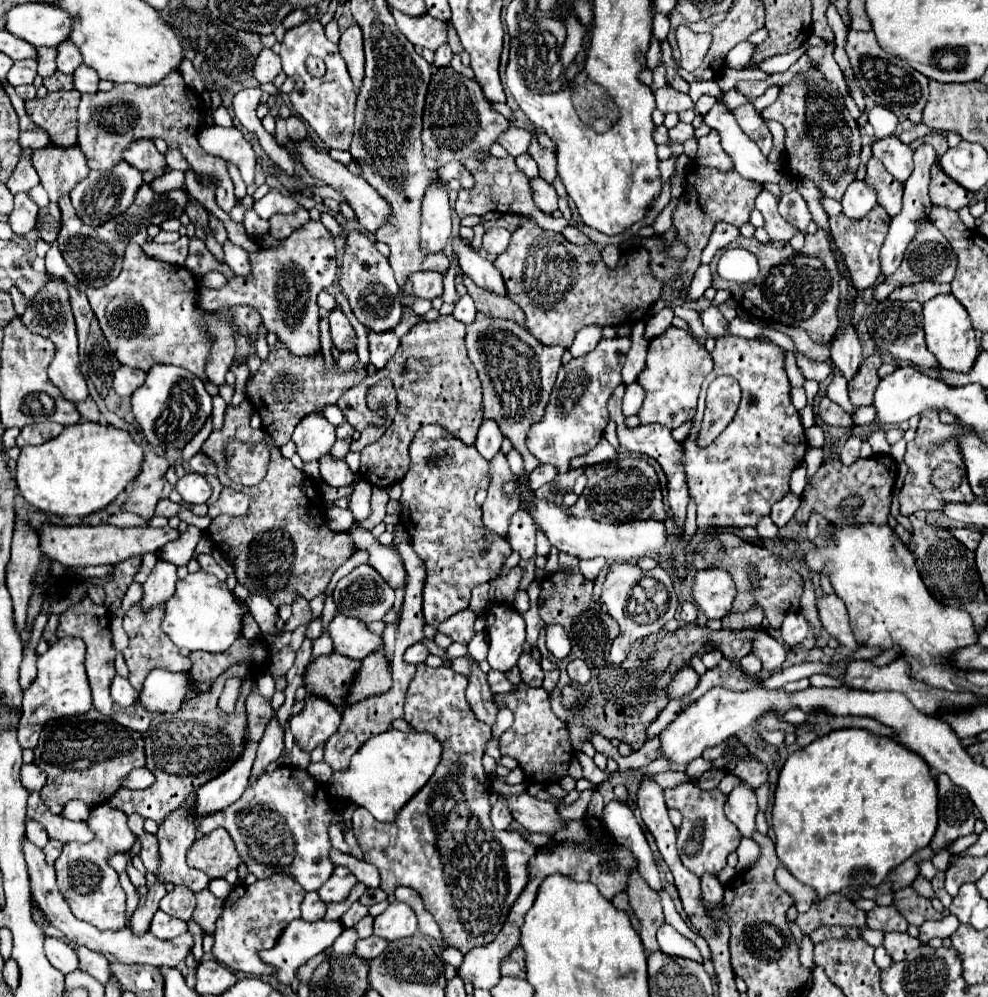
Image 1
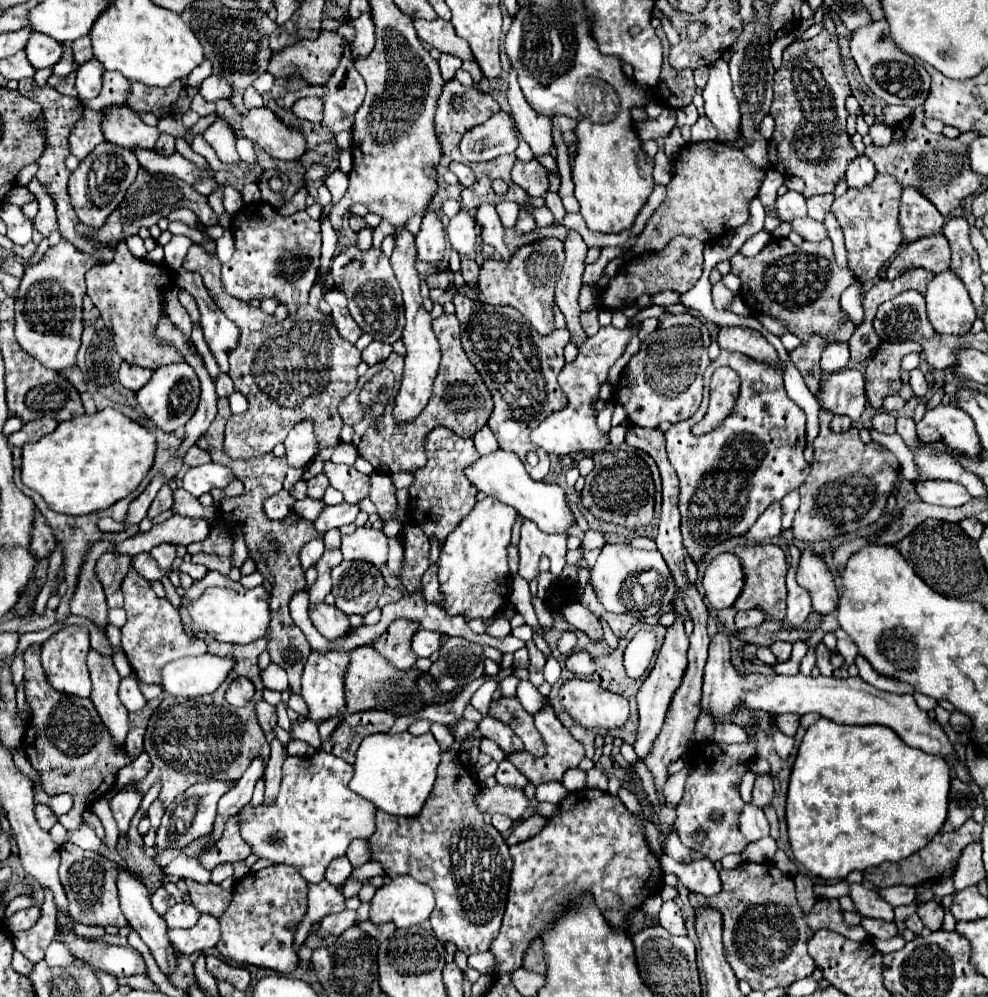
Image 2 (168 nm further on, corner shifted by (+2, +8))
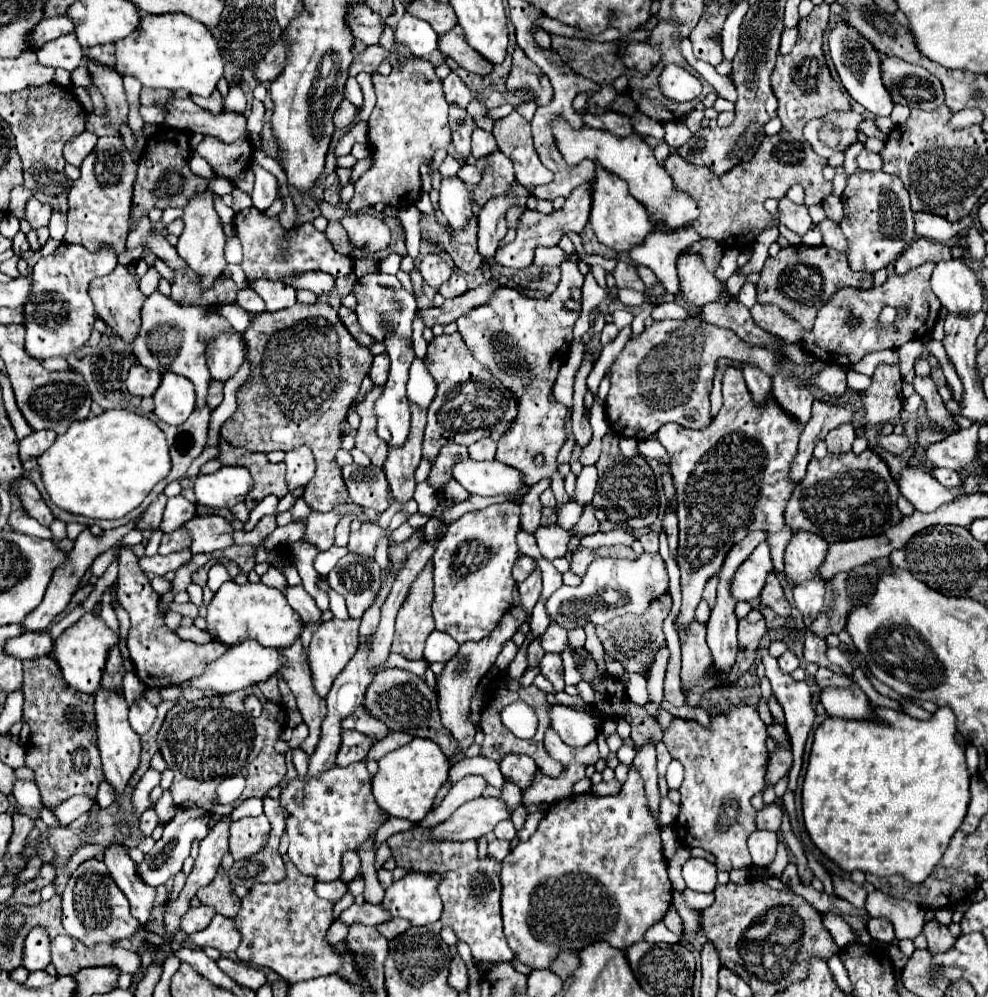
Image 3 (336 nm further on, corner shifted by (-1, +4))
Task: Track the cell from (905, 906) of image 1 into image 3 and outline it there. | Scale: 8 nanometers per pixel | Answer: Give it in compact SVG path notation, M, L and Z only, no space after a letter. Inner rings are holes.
M931 921L923 927L923 935L929 941L929 953L945 953L955 945L955 937L949 933L947 925Z

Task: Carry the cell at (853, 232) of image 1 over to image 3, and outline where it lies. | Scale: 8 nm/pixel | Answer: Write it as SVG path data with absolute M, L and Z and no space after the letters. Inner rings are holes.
M857 169L849 175L841 195L845 217L839 223L849 241L849 265L853 271L879 271L891 265L915 239L915 221L909 207L909 193L903 181L885 171Z

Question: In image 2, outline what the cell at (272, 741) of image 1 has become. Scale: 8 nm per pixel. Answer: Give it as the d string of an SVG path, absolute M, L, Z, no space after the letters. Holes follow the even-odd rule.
M256 757L250 763L250 767L244 771L244 775L238 779L238 783L218 803L218 817L216 817L216 823L212 829L212 841L206 847L210 847L214 841L218 841L228 817L236 815L252 799L254 785L262 775L264 775L264 761L262 761L262 757Z

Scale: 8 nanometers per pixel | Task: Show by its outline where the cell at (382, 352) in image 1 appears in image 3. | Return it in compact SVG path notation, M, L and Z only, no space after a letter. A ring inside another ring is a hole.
M385 353L385 355L377 355L377 357L373 359L373 367L371 367L371 373L369 373L371 381L373 381L377 387L381 387L381 385L385 385L387 375L389 375L389 355L387 355L387 353Z

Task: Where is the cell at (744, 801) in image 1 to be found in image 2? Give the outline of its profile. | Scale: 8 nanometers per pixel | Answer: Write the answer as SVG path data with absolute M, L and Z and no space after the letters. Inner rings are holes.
M744 803L740 813L740 831L748 841L758 841L768 835L770 825L764 817L764 811L754 803Z

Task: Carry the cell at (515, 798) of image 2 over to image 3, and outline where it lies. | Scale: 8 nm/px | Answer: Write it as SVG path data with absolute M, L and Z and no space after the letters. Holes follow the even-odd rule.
M477 797L461 805L449 819L431 827L431 835L437 841L477 841L491 833L499 821L509 817L511 813L501 799Z

